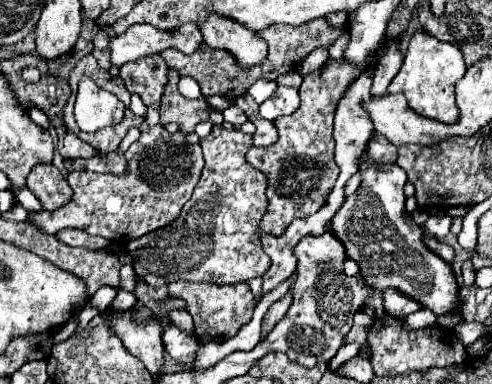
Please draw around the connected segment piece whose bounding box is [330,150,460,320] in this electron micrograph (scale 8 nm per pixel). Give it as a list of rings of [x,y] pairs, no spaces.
[[[366,150],[362,152],[358,172],[362,174],[362,184],[352,196],[344,200],[342,208],[330,222],[330,228],[346,246],[346,256],[358,262],[362,280],[378,288],[376,294],[366,302],[364,312],[376,320],[384,316],[380,292],[388,286],[398,288],[406,296],[424,304],[436,316],[448,314],[458,308],[460,294],[452,266],[434,256],[422,244],[424,230],[404,212],[404,184],[408,180],[406,172],[398,164],[370,164],[370,156],[366,156]]]

